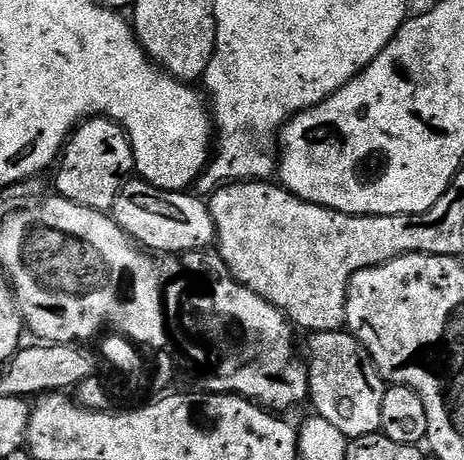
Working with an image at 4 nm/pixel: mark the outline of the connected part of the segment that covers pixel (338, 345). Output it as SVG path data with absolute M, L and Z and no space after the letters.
M345 329L319 331L310 334L308 339L308 402L313 403L317 410L314 412L323 421L331 421L331 425L335 425L335 429L339 429L339 433L343 433L346 440L378 434L381 429L381 395L369 380L370 372L363 358L361 344Z

